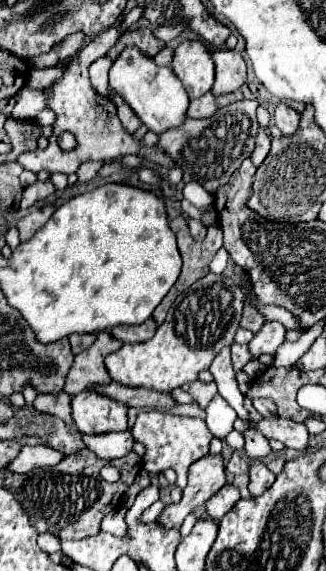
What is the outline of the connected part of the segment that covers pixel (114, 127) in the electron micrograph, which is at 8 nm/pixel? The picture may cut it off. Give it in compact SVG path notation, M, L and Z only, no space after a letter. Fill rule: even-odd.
M115 25L113 29L107 29L99 35L95 35L77 55L75 59L67 65L63 77L49 87L49 93L51 93L51 99L49 99L49 105L55 113L57 113L57 121L53 125L53 135L49 137L49 147L47 149L35 149L35 151L27 151L27 153L21 153L17 157L17 163L23 165L27 171L33 171L33 173L39 173L39 171L49 171L49 173L75 173L77 167L85 161L113 161L121 155L129 155L129 153L137 153L137 155L143 155L145 159L157 163L157 165L163 165L163 167L173 167L175 163L165 155L161 153L157 147L149 147L149 149L141 149L139 147L139 141L135 141L119 123L119 117L117 117L117 107L111 103L109 97L103 97L99 95L91 83L89 83L89 65L103 57L115 43L117 39L121 37L119 33L119 25ZM61 133L73 133L75 135L75 141L77 141L77 147L71 149L71 151L63 151L57 143L59 135Z

